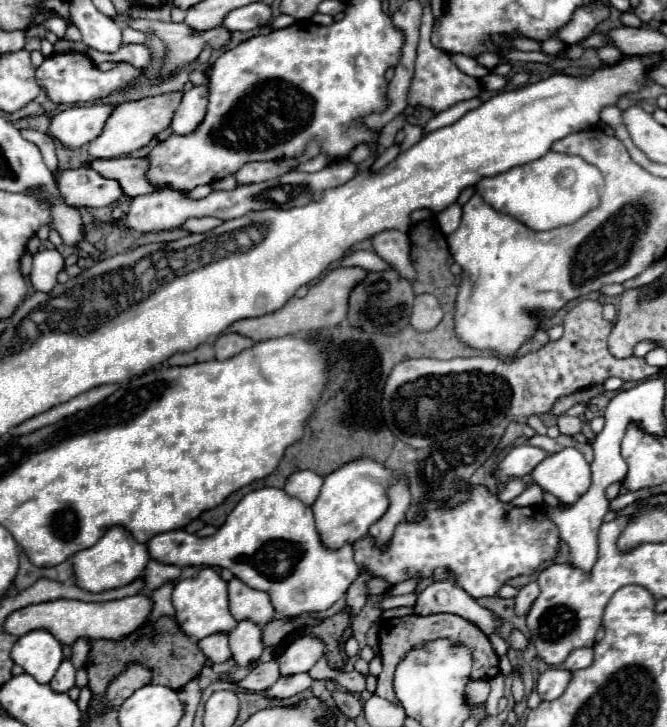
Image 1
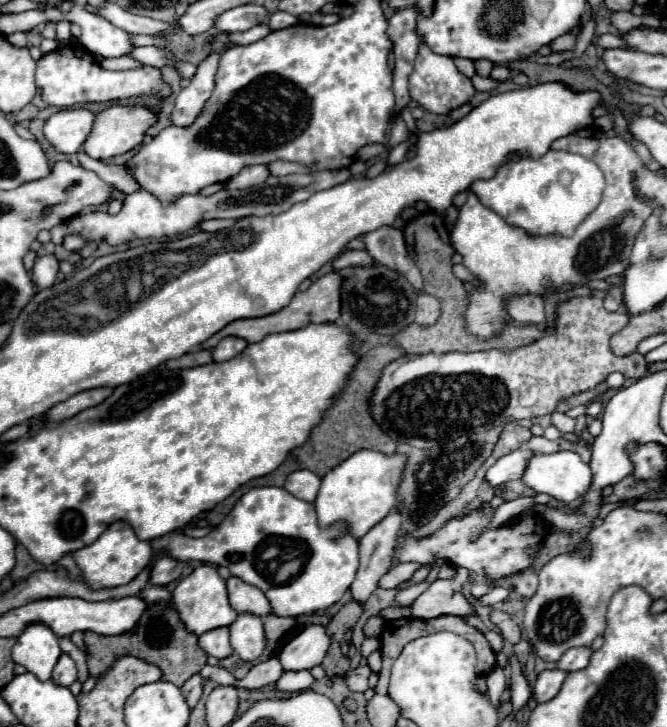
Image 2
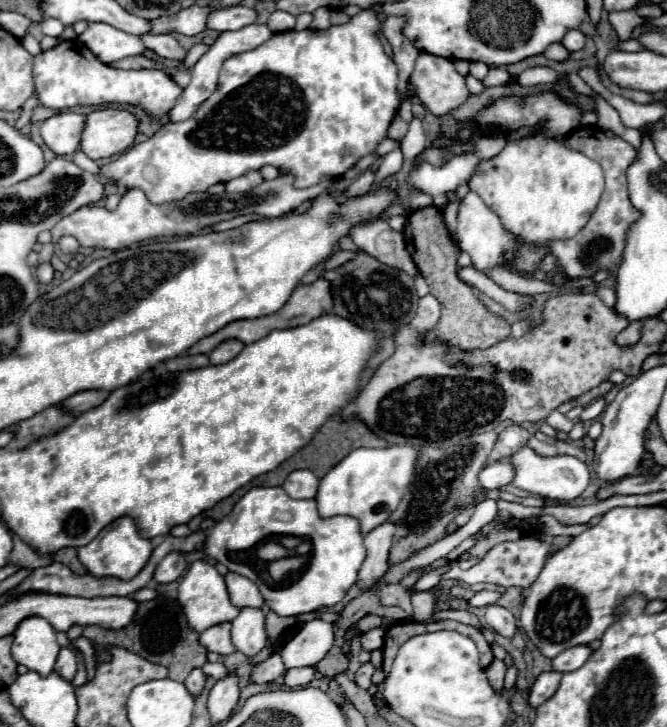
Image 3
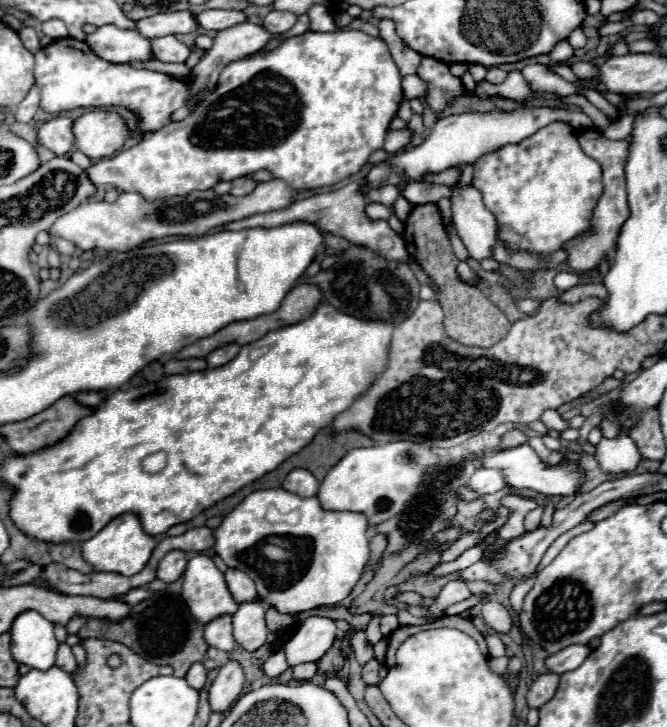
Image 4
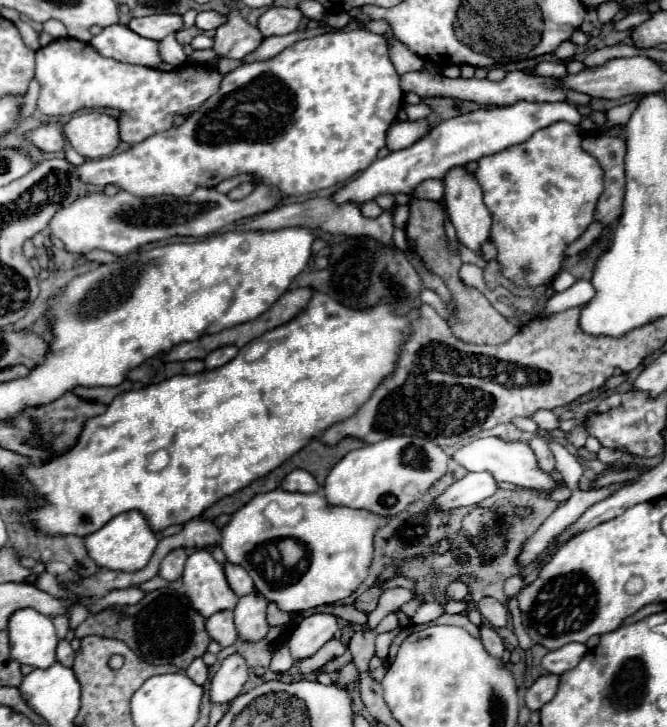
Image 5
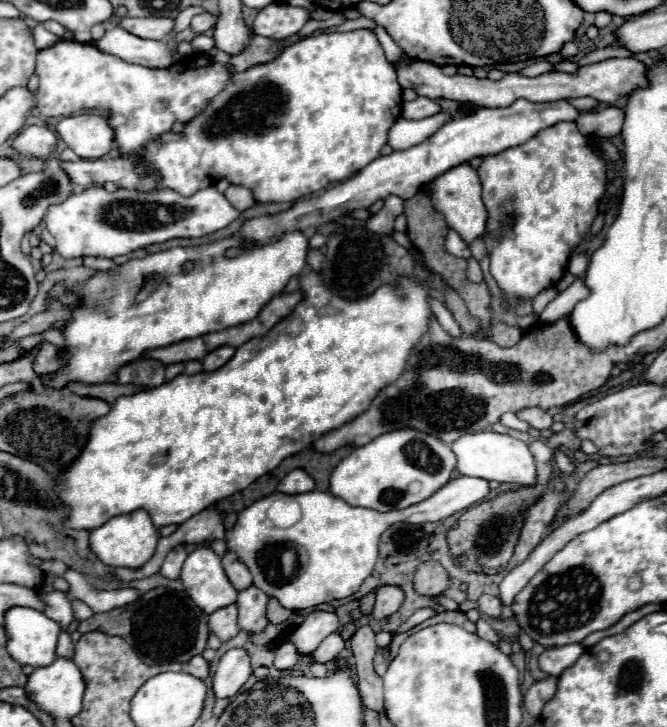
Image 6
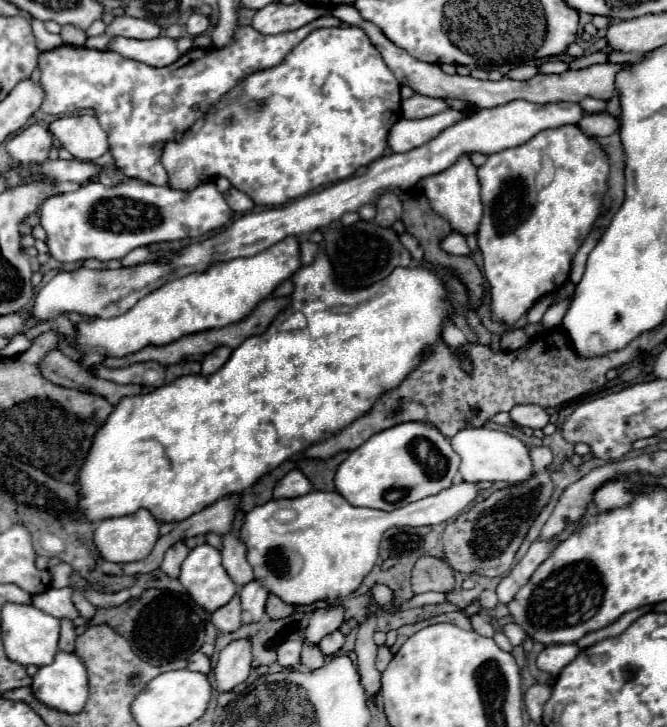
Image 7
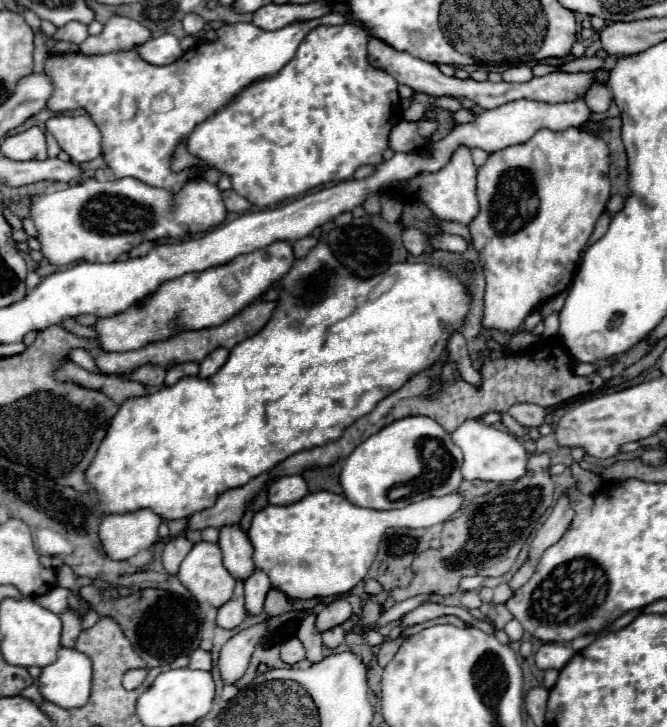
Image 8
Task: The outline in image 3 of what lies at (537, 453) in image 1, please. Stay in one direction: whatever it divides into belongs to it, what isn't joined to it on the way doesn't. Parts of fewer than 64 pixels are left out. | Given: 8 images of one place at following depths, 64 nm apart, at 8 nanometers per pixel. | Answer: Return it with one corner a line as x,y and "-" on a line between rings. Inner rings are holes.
498,460
478,474
478,482
482,490
500,490
502,486
512,482
512,468
508,468
508,460

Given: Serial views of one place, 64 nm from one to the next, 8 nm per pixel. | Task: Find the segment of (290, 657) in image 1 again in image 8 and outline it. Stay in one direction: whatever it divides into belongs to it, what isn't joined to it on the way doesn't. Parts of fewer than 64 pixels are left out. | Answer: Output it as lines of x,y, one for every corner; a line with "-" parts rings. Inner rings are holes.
338,598
334,600
332,604
324,606
320,612
318,612
318,618
316,618
316,626
318,630
328,630
332,626
338,626
342,624
344,620
348,620
352,616
352,606
348,600
344,598

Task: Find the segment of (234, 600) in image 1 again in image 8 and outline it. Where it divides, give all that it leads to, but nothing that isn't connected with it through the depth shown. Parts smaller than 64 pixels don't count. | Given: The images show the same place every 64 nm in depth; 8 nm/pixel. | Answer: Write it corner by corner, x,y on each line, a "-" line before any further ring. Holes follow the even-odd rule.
222,526
220,528
220,540
218,540
222,554
224,554
224,566
234,578
246,580
254,572
252,562
252,542
248,534
238,526

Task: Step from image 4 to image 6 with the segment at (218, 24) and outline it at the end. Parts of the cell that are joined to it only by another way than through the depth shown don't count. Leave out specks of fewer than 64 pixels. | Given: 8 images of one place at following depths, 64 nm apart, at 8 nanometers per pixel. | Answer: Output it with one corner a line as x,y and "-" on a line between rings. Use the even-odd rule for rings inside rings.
206,12
206,14
198,14
198,16
194,16
192,22
190,22
190,28
192,28
196,34
204,34
204,32
212,30
214,24
216,24
216,18
214,18
212,14

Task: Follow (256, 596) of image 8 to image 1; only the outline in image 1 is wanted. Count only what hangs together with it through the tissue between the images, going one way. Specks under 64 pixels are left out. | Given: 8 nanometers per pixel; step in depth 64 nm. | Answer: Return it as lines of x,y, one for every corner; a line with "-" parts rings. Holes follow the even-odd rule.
240,620
238,626
230,632
230,650
240,666
254,664
264,650
262,628
256,622

